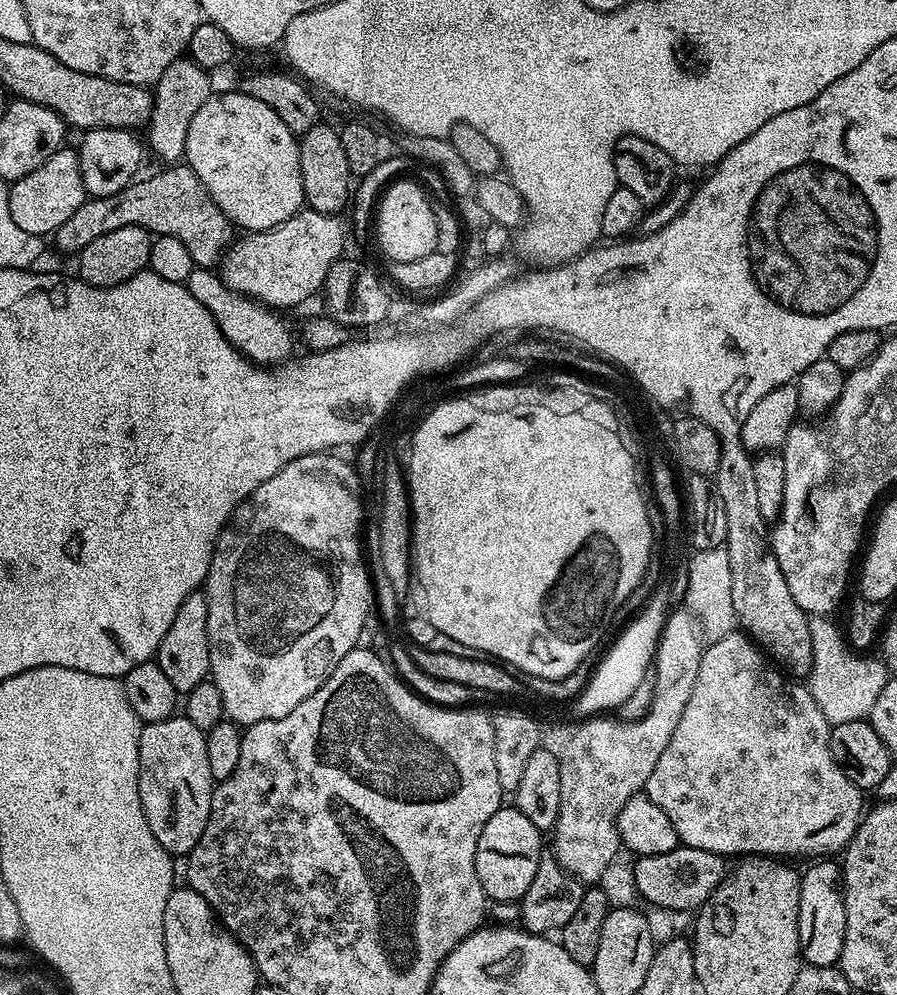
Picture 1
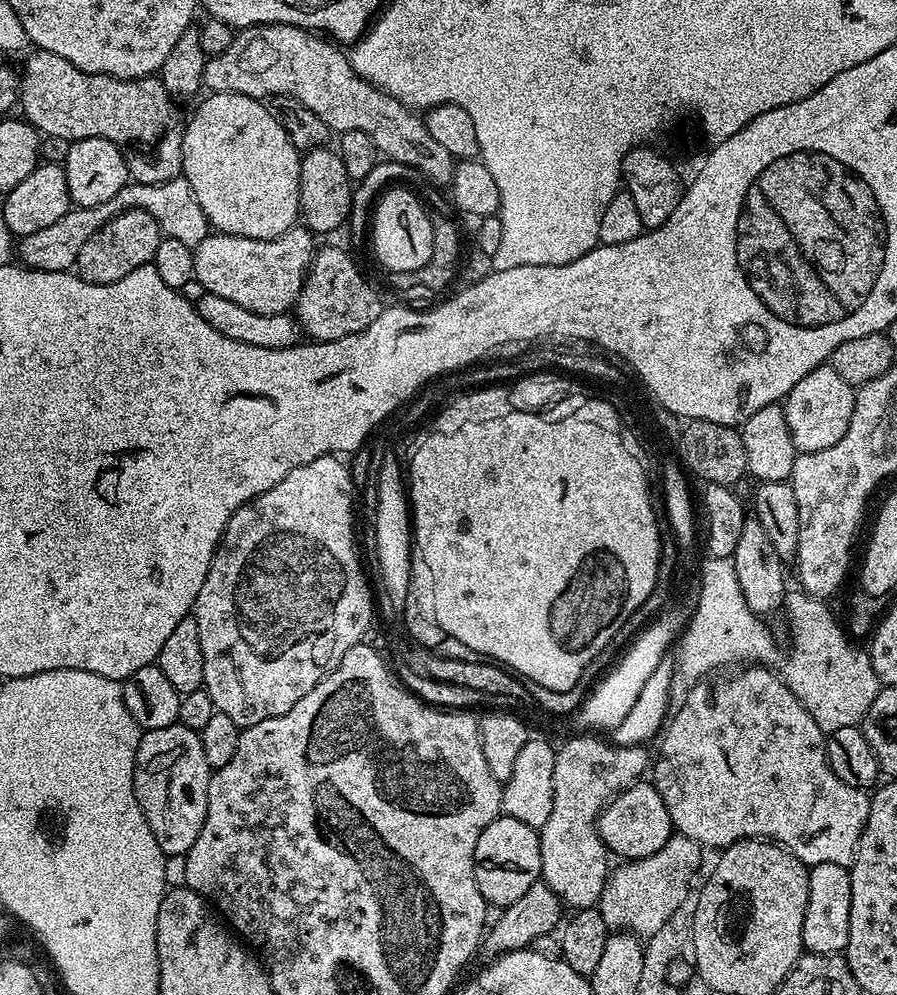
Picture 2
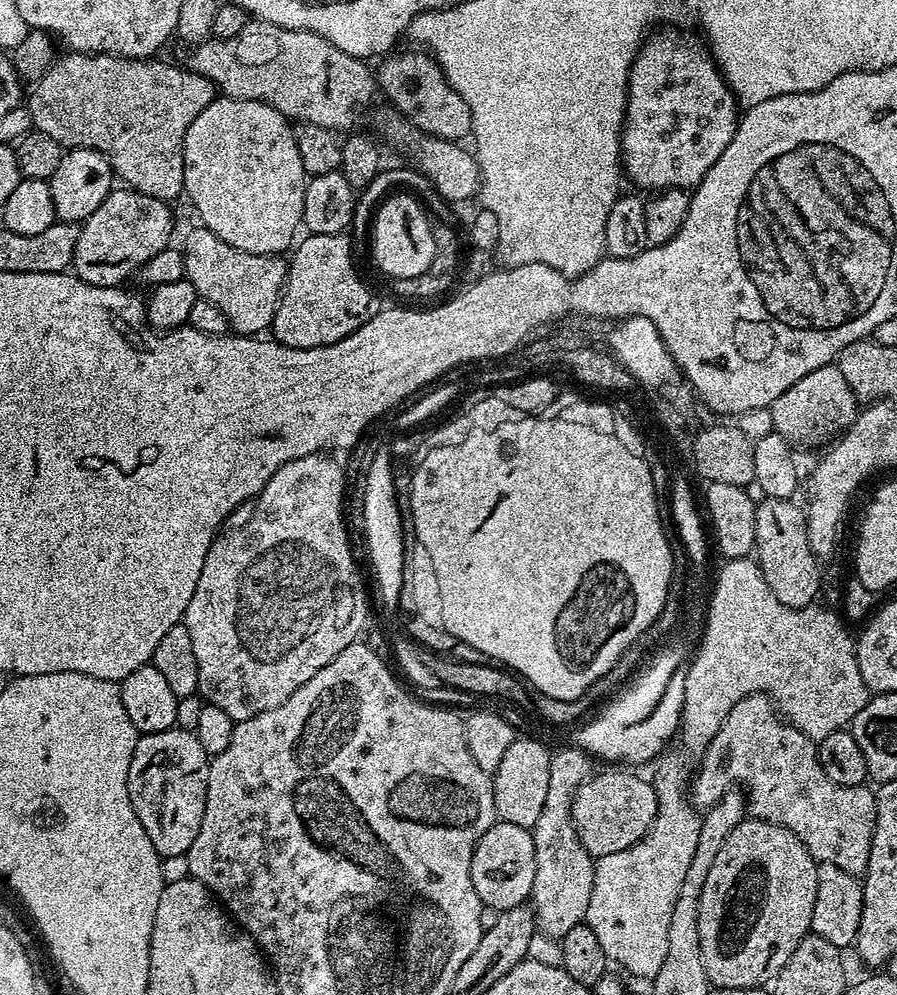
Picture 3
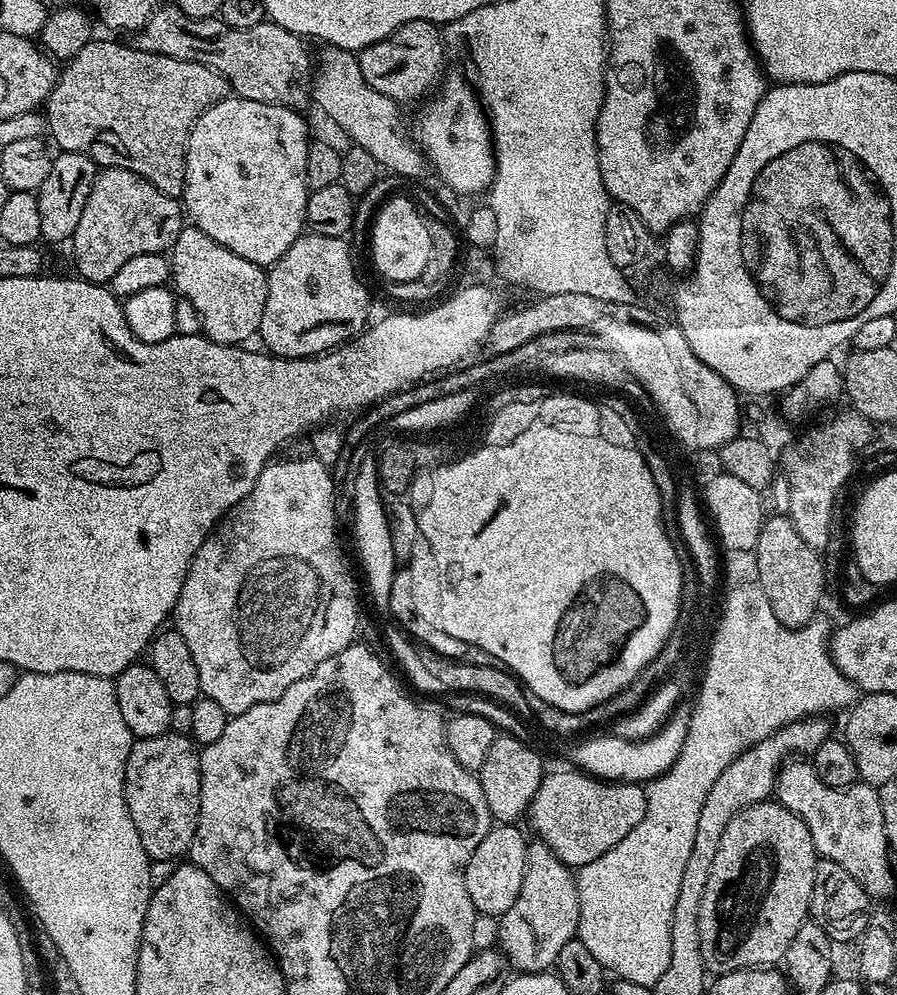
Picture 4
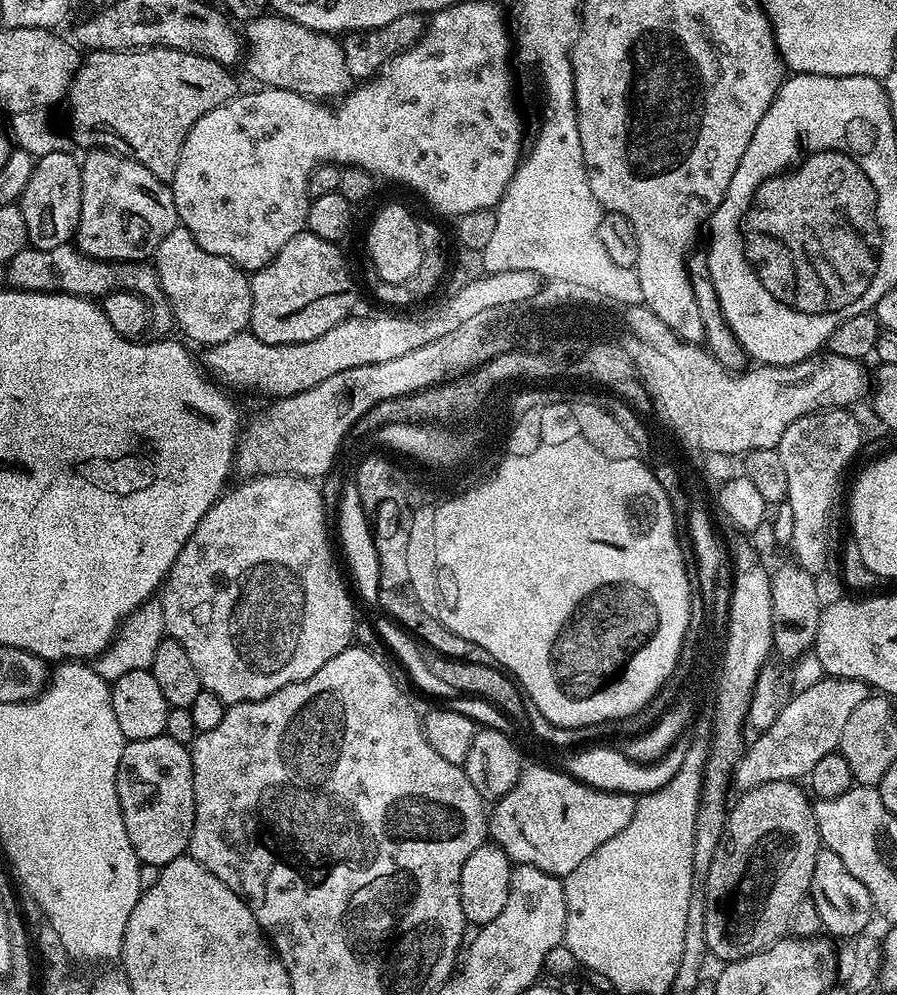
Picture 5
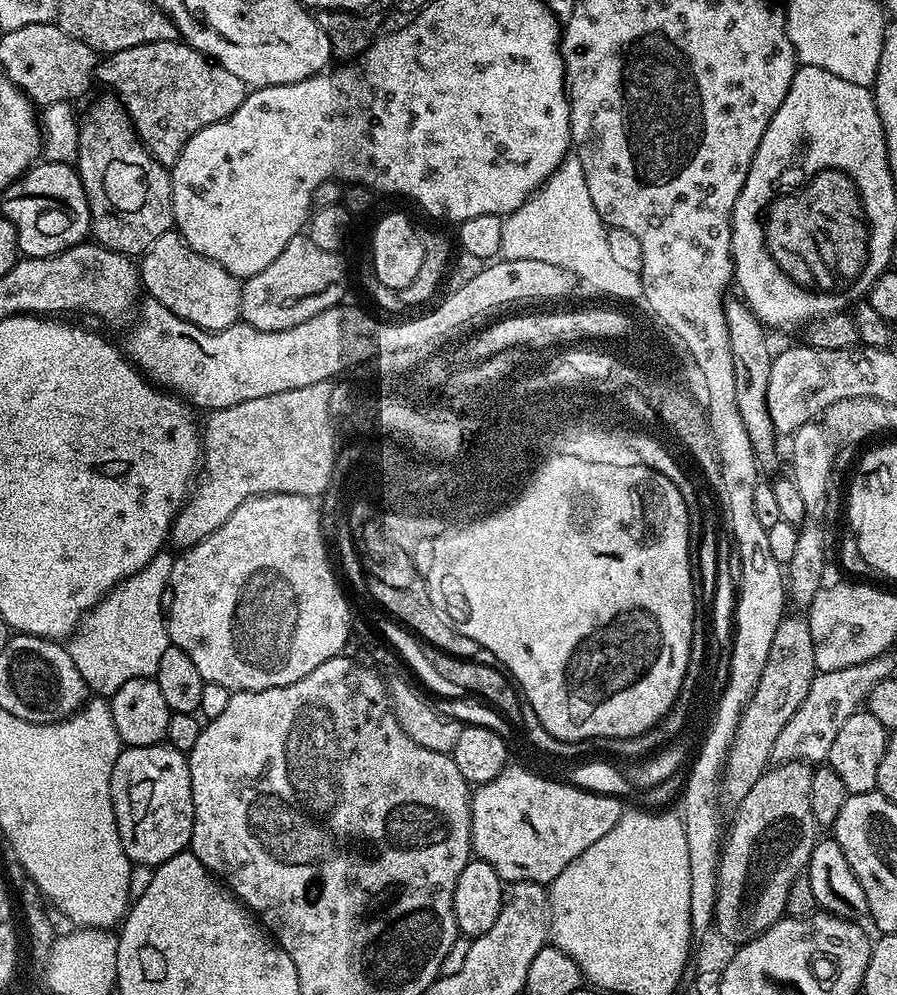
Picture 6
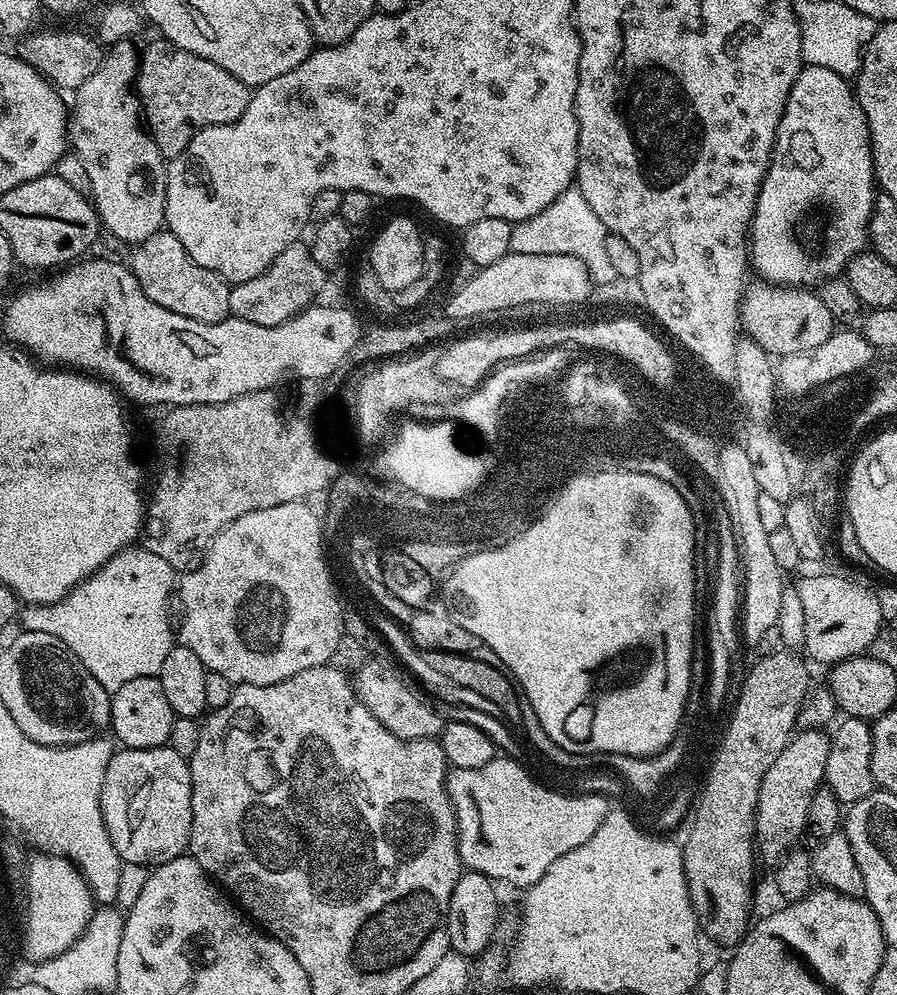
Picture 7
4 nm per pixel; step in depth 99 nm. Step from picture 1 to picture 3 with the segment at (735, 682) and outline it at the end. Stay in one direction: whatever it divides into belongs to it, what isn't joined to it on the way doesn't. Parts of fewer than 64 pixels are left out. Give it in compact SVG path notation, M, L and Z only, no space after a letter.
M747 696L735 704L708 743L698 764L700 769L690 780L690 799L697 809L707 810L739 786L746 793L747 811L755 819L789 828L816 861L838 866L838 870L846 870L846 874L851 876L863 877L870 858L870 842L876 821L875 791L868 786L838 786L838 782L830 782L830 778L826 778L826 770L822 770L820 765L817 745L778 714L771 696Z

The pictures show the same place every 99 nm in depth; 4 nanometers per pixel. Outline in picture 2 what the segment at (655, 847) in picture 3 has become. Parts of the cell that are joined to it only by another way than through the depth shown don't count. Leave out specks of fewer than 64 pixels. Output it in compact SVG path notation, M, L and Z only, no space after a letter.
M673 834L662 850L641 860L621 863L621 868L613 867L598 905L609 929L623 930L641 938L658 934L678 906L689 899L688 883L700 864L700 852L701 845L685 836Z

